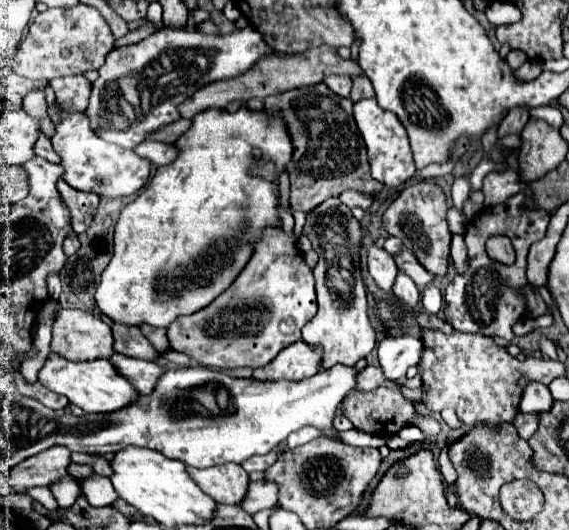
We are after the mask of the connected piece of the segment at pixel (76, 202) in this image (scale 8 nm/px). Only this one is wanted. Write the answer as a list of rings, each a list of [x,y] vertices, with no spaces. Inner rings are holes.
[[[64,179],[58,181],[58,193],[70,211],[72,229],[76,233],[84,233],[96,211],[98,195],[96,193],[80,193],[78,189],[68,187],[68,183],[64,183]]]

